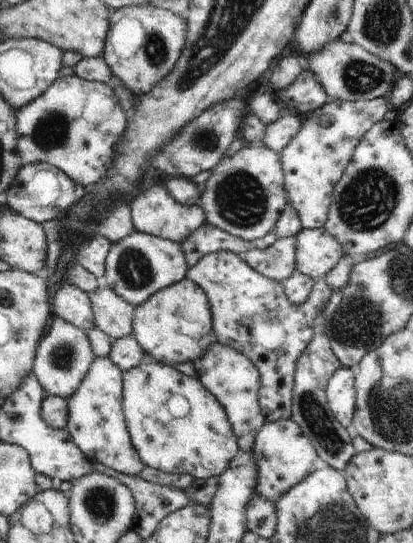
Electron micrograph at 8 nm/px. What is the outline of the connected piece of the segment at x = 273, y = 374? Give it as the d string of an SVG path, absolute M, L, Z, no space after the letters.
M217 251L203 255L194 267L188 268L186 278L197 283L206 294L217 341L242 352L256 366L260 374L259 404L262 408L262 415L265 415L265 421L290 420L296 362L306 345L310 343L314 335L315 319L323 311L333 292L326 278L321 277L315 280L309 298L299 306L292 305L288 301L281 283L254 271L239 255L231 251Z

